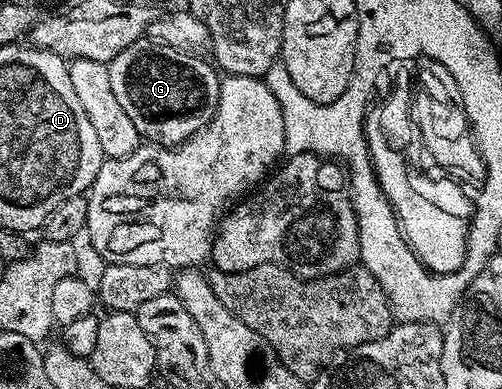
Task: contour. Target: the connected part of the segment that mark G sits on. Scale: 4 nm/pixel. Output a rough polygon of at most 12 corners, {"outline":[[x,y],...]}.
{"outline":[[143,38],[109,65],[143,141],[181,146],[218,112],[209,59]]}

